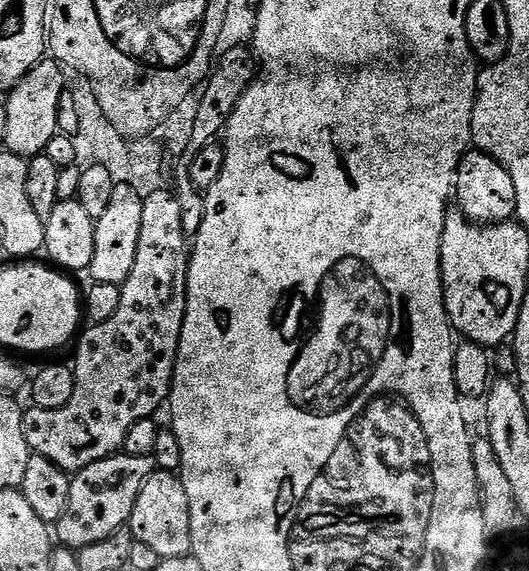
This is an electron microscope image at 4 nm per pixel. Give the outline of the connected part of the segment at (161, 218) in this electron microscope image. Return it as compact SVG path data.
M171 188L154 191L144 198L142 231L138 235L138 256L134 258L134 271L130 271L130 279L126 279L126 283L120 286L118 311L114 311L107 323L89 324L88 330L85 328L75 342L76 378L70 403L57 409L24 409L26 443L35 456L50 459L50 463L54 463L59 469L75 475L90 463L121 452L126 431L130 431L134 423L156 415L160 404L169 400L172 372L176 369L176 352L180 346L182 323L188 302L189 260L190 234L184 229L182 207L178 207L178 199Z

